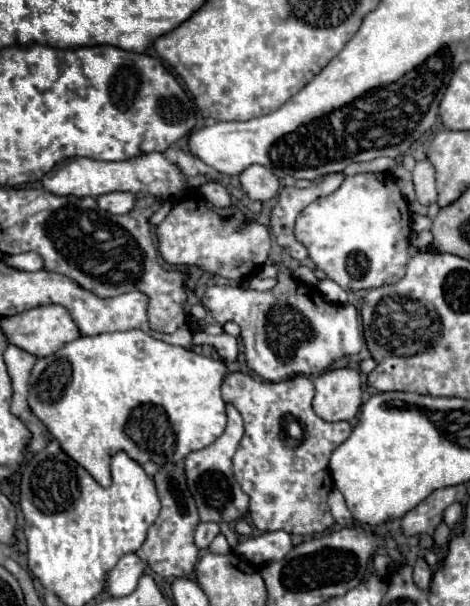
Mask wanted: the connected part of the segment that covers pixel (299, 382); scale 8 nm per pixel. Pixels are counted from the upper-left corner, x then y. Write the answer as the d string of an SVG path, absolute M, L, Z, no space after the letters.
M231 373L231 375L225 377L225 383L223 383L223 387L221 387L221 393L223 393L223 399L225 399L227 403L231 403L231 405L237 407L237 411L241 413L243 423L245 423L245 435L243 435L243 439L241 439L241 443L239 443L235 455L233 455L233 473L235 473L235 477L237 477L243 493L249 495L249 515L251 515L251 521L253 521L255 529L259 529L259 531L263 531L263 533L265 533L265 531L279 531L279 529L281 529L281 531L287 531L287 533L291 533L291 535L313 535L313 533L323 533L323 531L331 529L331 527L335 525L335 519L333 519L333 515L331 515L331 511L329 511L329 507L327 507L327 495L329 495L331 489L333 489L333 479L331 479L331 475L329 475L329 457L331 457L333 449L337 449L337 445L341 445L341 443L349 437L351 425L349 425L347 421L327 423L327 421L319 419L319 417L313 413L311 401L313 401L313 395L315 395L315 387L313 387L311 379L305 377L305 375L297 375L297 377L291 377L291 379L281 381L281 383L269 383L269 381L253 379L251 375L245 375L245 373Z

